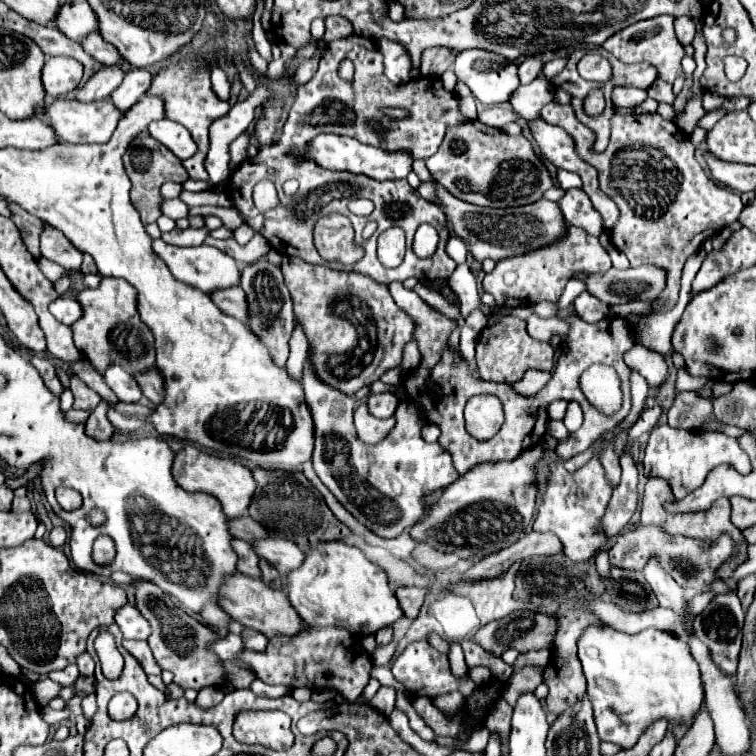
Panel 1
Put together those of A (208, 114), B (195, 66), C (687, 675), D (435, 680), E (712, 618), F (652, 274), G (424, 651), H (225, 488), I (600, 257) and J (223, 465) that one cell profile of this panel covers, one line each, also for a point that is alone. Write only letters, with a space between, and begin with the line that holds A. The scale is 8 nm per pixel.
A B
C
D G
E
F
H J
I

